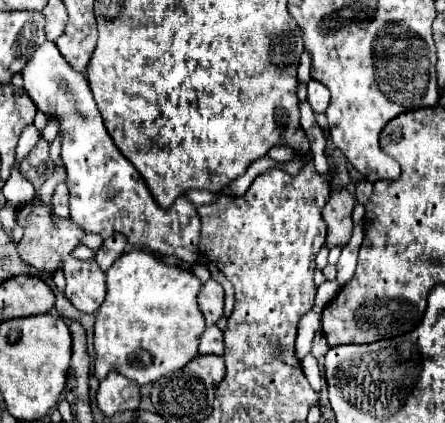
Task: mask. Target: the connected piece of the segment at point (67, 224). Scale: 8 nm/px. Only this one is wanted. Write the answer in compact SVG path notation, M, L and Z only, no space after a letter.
M32 200L28 204L22 204L16 210L16 220L24 228L24 236L18 242L18 254L30 266L42 268L44 272L48 272L50 278L56 274L58 268L62 270L62 256L72 256L72 250L80 244L80 240L84 236L82 228L78 228L72 220L64 220L56 214L52 218L52 214L54 214L54 210L46 204L42 204L40 200Z

